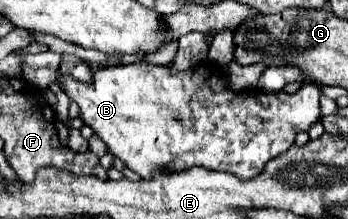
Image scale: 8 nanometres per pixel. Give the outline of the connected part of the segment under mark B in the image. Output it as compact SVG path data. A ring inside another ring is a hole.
M187 33L187 35L183 35L181 39L179 39L179 49L177 49L177 55L175 55L175 59L167 65L167 67L163 67L163 65L149 65L149 63L143 63L143 61L139 61L139 63L131 63L131 65L113 65L113 67L105 67L105 69L101 69L101 71L97 71L95 73L95 81L91 83L91 85L87 85L87 83L79 83L79 81L75 81L73 77L61 77L59 75L59 81L61 81L61 89L69 95L69 99L71 101L75 101L79 107L81 107L81 118L77 117L73 119L73 127L75 129L81 129L83 127L83 121L87 123L87 125L91 125L93 127L93 131L105 141L105 145L107 145L107 149L117 157L117 159L121 159L131 171L135 171L135 173L139 173L143 179L151 179L155 173L179 173L179 171L185 171L185 169L191 169L193 165L199 165L199 167L205 167L205 169L215 169L215 171L227 171L227 173L233 173L233 175L237 175L237 177L241 177L241 179L251 179L251 177L257 177L261 171L263 171L263 167L271 161L271 159L275 159L279 153L283 153L285 149L289 149L291 147L291 143L295 141L295 135L299 133L299 131L307 131L309 129L309 125L313 125L313 123L317 123L317 119L319 119L319 115L321 115L321 111L319 111L319 85L315 85L315 83L303 83L303 87L297 91L297 93L293 93L293 95L289 95L289 93L285 93L285 91L279 91L279 93L233 93L233 91L229 91L227 87L225 87L225 79L223 79L223 73L219 71L219 67L215 67L213 63L203 63L203 65L199 65L201 61L205 61L207 59L207 51L209 51L209 47L211 47L211 41L209 41L209 35L207 33Z

